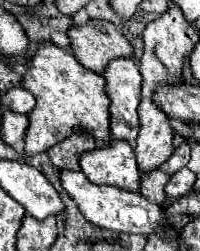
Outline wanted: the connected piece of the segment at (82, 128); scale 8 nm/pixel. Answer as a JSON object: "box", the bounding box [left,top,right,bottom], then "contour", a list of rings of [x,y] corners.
{"box":[23,44,111,156],"contour":[[[41,44],[37,54],[29,60],[29,72],[23,78],[23,86],[33,92],[37,104],[29,114],[29,132],[25,136],[25,154],[35,156],[47,152],[55,144],[63,142],[69,134],[87,132],[105,146],[111,142],[109,130],[109,96],[105,92],[105,78],[83,68],[77,58],[55,44]]]}

